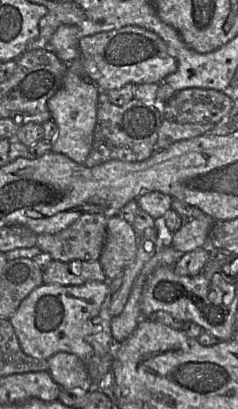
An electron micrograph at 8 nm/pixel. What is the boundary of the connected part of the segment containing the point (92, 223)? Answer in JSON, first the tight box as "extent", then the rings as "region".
{"extent":[36,213,107,261],"region":[[[86,213],[60,232],[38,234],[36,246],[53,260],[96,261],[105,245],[107,225],[105,215]]]}

